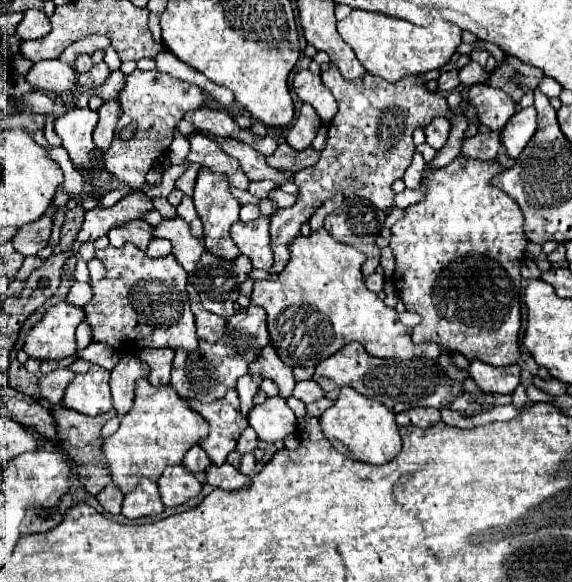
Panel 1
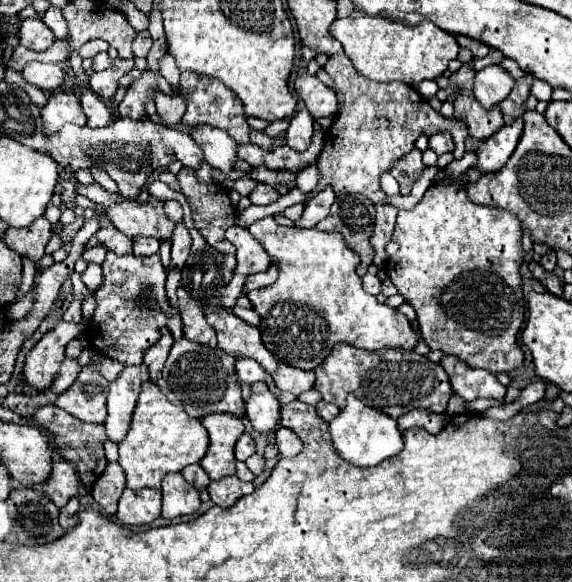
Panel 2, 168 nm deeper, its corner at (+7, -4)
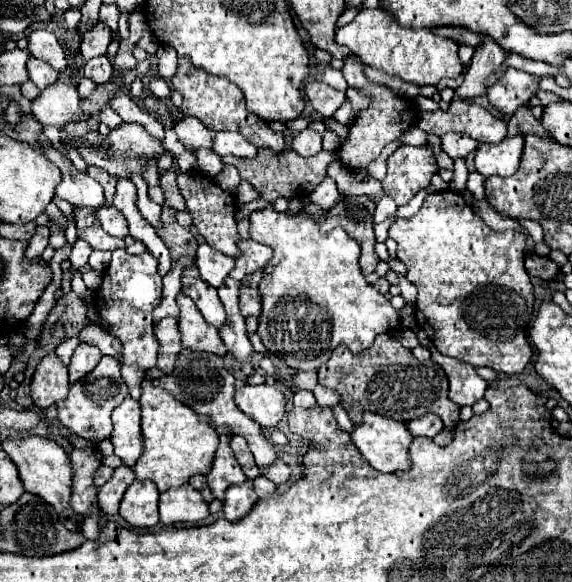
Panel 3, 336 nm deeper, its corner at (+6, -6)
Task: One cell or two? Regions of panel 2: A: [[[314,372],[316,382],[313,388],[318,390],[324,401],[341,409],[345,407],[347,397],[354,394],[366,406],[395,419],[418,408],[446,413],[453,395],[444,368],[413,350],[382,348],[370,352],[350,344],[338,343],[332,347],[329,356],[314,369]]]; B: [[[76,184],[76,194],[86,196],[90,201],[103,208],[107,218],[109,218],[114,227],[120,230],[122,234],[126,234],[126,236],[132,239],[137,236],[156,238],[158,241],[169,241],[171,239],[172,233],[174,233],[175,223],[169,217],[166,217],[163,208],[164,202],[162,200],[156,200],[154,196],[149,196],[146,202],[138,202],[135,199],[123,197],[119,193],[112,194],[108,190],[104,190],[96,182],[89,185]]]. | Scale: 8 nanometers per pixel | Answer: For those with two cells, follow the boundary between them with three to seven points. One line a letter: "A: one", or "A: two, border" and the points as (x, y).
A: one
B: one

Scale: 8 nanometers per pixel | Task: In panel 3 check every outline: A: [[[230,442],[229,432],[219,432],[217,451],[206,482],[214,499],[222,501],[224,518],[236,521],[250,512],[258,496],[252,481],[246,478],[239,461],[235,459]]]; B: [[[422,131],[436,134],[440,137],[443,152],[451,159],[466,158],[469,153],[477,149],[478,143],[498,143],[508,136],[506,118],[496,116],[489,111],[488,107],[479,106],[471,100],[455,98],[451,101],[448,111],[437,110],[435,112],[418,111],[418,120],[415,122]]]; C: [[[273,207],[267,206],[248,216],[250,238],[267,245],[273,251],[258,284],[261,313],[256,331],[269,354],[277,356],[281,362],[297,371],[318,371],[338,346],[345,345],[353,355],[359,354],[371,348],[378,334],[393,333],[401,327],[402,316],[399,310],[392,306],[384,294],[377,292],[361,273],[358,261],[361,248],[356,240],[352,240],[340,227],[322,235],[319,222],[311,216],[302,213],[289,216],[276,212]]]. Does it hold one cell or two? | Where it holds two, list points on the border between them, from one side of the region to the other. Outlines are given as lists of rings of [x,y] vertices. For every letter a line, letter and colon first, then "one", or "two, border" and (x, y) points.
A: two, border (248, 479), (240, 483), (233, 483), (223, 493), (223, 501)
B: two, border (439, 136), (448, 132), (456, 132), (468, 135), (477, 143)
C: one

